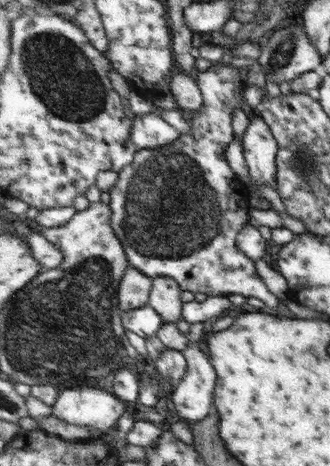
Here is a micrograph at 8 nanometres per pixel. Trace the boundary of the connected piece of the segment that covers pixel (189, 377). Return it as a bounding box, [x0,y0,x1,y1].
[171,344,217,426]

